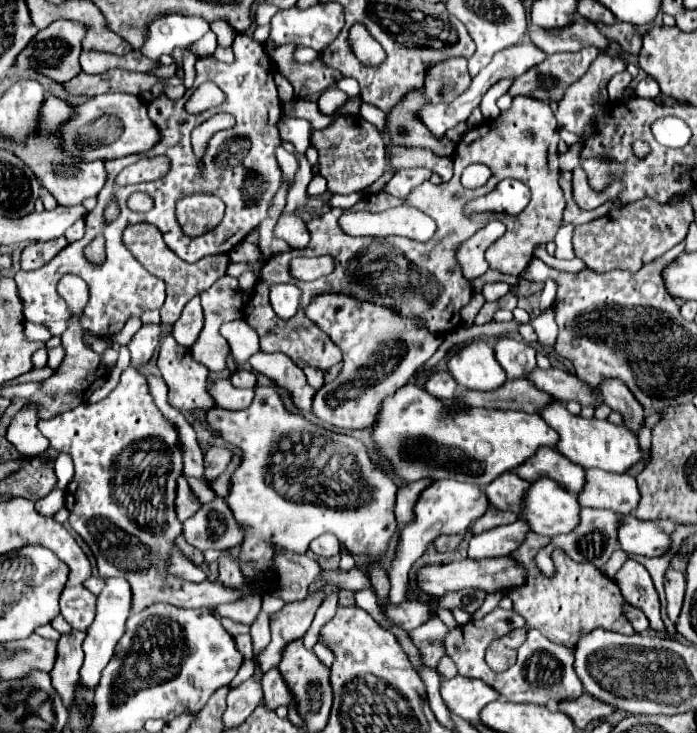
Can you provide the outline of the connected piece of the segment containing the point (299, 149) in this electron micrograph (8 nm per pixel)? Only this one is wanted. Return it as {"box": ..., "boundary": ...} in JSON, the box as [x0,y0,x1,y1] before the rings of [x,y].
{"box":[278,117,310,153],"boundary":[[[284,117],[278,123],[278,131],[282,141],[290,141],[296,147],[296,153],[304,153],[308,147],[308,137],[310,137],[310,123],[306,119],[288,119]]]}

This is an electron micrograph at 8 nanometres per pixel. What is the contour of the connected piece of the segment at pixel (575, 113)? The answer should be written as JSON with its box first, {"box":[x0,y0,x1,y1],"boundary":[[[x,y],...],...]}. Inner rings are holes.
{"box":[554,53,626,137],"boundary":[[[600,53],[600,57],[596,57],[592,67],[588,67],[588,71],[564,91],[564,97],[558,103],[558,111],[554,113],[556,121],[558,121],[558,127],[562,127],[566,131],[572,131],[580,137],[584,127],[588,125],[588,121],[600,111],[600,105],[609,102],[606,87],[610,77],[614,77],[616,73],[622,73],[622,71],[626,71],[626,61],[622,57],[610,57],[606,53]]]}

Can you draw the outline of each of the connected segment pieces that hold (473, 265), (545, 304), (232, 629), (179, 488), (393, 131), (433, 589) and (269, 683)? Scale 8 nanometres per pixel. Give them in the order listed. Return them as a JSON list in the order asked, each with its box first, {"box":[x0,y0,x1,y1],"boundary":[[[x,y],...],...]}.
[{"box":[458,219,506,281],"boundary":[[[493,219],[476,232],[466,243],[462,243],[458,251],[458,261],[464,269],[464,277],[468,281],[484,275],[488,271],[488,263],[484,259],[486,247],[501,237],[506,231],[505,225]]]},{"box":[540,279,557,311],"boundary":[[[548,279],[545,281],[542,295],[540,296],[540,310],[545,311],[548,307],[551,307],[557,292],[557,283]]]},{"box":[220,617,250,637],"boundary":[[[222,617],[220,621],[222,621],[222,627],[224,627],[232,637],[236,637],[236,635],[240,635],[240,633],[248,633],[248,631],[250,631],[246,625],[240,625],[240,623],[236,623],[236,621],[232,621],[232,619],[226,619],[226,617]]]},{"box":[176,477,200,523],"boundary":[[[184,477],[178,479],[176,485],[176,515],[178,519],[184,523],[188,517],[192,517],[196,511],[200,509],[200,501],[196,499],[196,495],[190,491],[188,483]]]},{"box":[388,91,456,155],"boundary":[[[412,91],[404,97],[400,107],[394,107],[388,117],[388,147],[390,145],[410,145],[410,147],[426,147],[436,155],[452,155],[456,143],[436,139],[418,119],[416,109],[426,101],[420,91]]]},{"box":[414,557,524,597],"boundary":[[[496,557],[496,559],[462,559],[462,561],[454,561],[448,565],[424,565],[422,569],[416,571],[414,583],[416,589],[424,595],[430,597],[442,597],[450,591],[460,591],[466,587],[476,587],[476,589],[484,589],[486,593],[492,591],[506,591],[510,587],[516,587],[524,581],[524,569],[520,565],[516,565],[510,557]]]},{"box":[262,667,293,711],"boundary":[[[278,667],[268,671],[268,675],[262,677],[262,691],[264,691],[264,704],[270,711],[275,711],[279,706],[288,705],[293,695],[288,687],[284,687]]]}]

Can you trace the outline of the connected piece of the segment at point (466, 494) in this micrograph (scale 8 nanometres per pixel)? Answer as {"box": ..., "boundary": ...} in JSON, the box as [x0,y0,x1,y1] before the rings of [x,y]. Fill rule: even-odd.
{"box":[388,479,488,603],"boundary":[[[444,479],[444,481],[430,483],[418,495],[418,501],[414,505],[414,519],[412,519],[412,523],[408,523],[408,527],[404,527],[400,531],[400,537],[398,537],[398,543],[396,543],[396,551],[394,551],[394,559],[392,559],[390,571],[388,571],[388,577],[392,581],[390,601],[392,603],[406,601],[406,593],[408,593],[406,577],[410,573],[410,567],[414,565],[414,561],[418,557],[422,557],[426,547],[436,537],[464,533],[470,527],[472,521],[476,521],[478,517],[484,515],[486,509],[488,509],[488,499],[486,499],[484,491],[480,487],[476,487],[476,485],[460,483],[460,481],[454,481],[454,479]]]}

